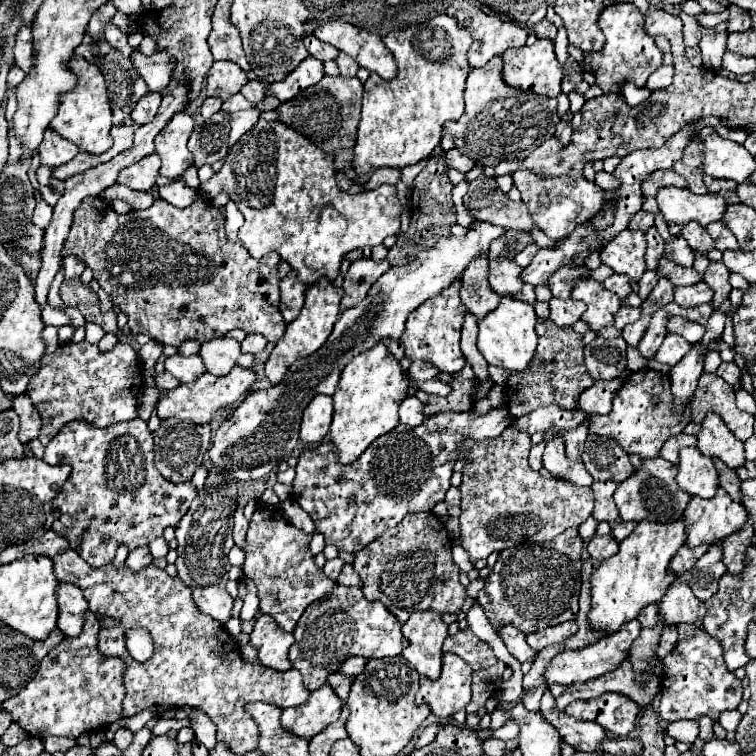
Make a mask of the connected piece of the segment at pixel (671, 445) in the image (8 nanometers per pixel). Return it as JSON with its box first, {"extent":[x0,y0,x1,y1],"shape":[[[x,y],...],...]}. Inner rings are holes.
{"extent":[660,434,696,464],"shape":[[[678,434],[674,438],[670,438],[662,450],[660,450],[660,458],[672,462],[672,464],[678,464],[678,452],[686,446],[696,446],[696,436],[688,436],[688,434]]]}

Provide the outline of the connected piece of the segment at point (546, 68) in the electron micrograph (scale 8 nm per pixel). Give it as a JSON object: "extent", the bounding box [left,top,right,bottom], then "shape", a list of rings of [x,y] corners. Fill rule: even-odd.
{"extent":[504,40,564,98],"shape":[[[536,40],[532,46],[510,48],[504,52],[504,80],[518,88],[556,98],[562,90],[564,68],[554,54],[552,40]]]}

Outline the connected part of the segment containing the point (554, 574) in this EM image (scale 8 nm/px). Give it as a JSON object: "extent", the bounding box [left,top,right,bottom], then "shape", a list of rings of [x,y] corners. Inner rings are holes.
{"extent":[478,528,584,634],"shape":[[[570,528],[558,538],[532,544],[528,548],[508,548],[502,550],[490,576],[484,580],[484,594],[478,594],[490,624],[498,632],[502,626],[512,624],[522,634],[532,634],[548,626],[556,626],[578,616],[578,596],[580,596],[580,566],[582,566],[584,540],[578,528]]]}

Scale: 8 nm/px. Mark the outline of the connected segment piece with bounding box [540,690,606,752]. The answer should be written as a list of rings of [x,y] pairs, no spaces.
[[[546,690],[542,696],[542,702],[540,702],[540,714],[560,730],[566,744],[574,746],[578,752],[600,750],[600,742],[606,736],[602,726],[598,726],[596,722],[570,718],[566,712],[558,710],[554,706],[554,702],[556,702],[554,696],[550,694],[550,690]]]

